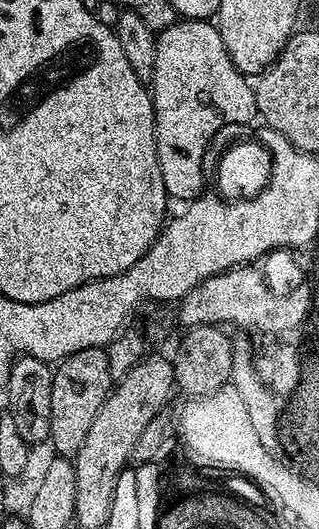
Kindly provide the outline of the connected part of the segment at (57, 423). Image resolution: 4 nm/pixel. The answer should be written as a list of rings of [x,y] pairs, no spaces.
[[[85,348],[75,355],[66,357],[56,366],[51,389],[49,432],[54,454],[70,459],[76,458],[79,447],[83,447],[87,431],[91,431],[91,423],[95,423],[95,415],[99,415],[99,407],[103,407],[112,385],[113,378],[110,375],[109,360],[104,348]]]

